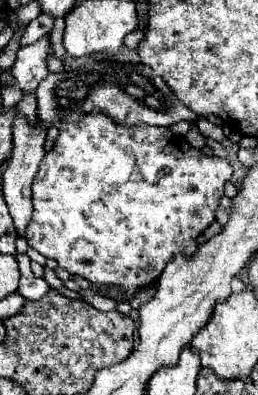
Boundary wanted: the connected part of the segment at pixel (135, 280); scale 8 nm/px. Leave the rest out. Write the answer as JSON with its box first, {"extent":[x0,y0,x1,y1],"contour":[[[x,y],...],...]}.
{"extent":[26,110,232,302],"contour":[[[92,110],[88,114],[82,114],[76,124],[60,124],[60,136],[54,142],[54,148],[50,152],[46,152],[46,156],[40,162],[40,170],[32,182],[32,220],[26,226],[26,242],[30,248],[38,250],[42,256],[52,258],[58,262],[60,268],[68,270],[70,274],[78,274],[82,278],[86,278],[88,282],[92,282],[94,286],[98,286],[100,290],[104,288],[116,288],[120,294],[116,296],[118,300],[128,302],[130,298],[134,298],[138,294],[140,288],[148,288],[154,286],[162,274],[162,270],[166,268],[168,262],[172,262],[178,254],[182,256],[194,256],[198,244],[198,236],[214,222],[214,212],[216,206],[220,202],[220,198],[224,196],[224,182],[228,182],[232,176],[232,166],[226,158],[218,158],[218,156],[206,156],[202,150],[192,148],[184,136],[174,134],[170,128],[162,128],[162,126],[144,126],[144,124],[136,124],[136,126],[122,126],[118,122],[114,122],[112,118],[108,118],[102,110]]]}

